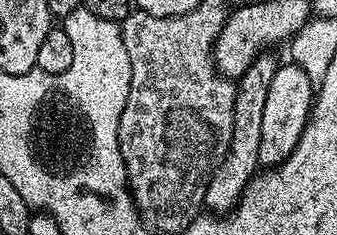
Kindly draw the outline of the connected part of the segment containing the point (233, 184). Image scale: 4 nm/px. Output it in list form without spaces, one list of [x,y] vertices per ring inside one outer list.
[[[264,51],[257,57],[239,78],[235,86],[235,102],[233,103],[233,139],[223,156],[223,162],[216,167],[207,180],[204,206],[212,214],[226,215],[235,208],[239,196],[251,182],[260,168],[259,152],[261,151],[261,118],[265,108],[265,99],[269,96],[269,83],[273,83],[273,75],[278,71],[280,62],[271,58],[270,52]]]

